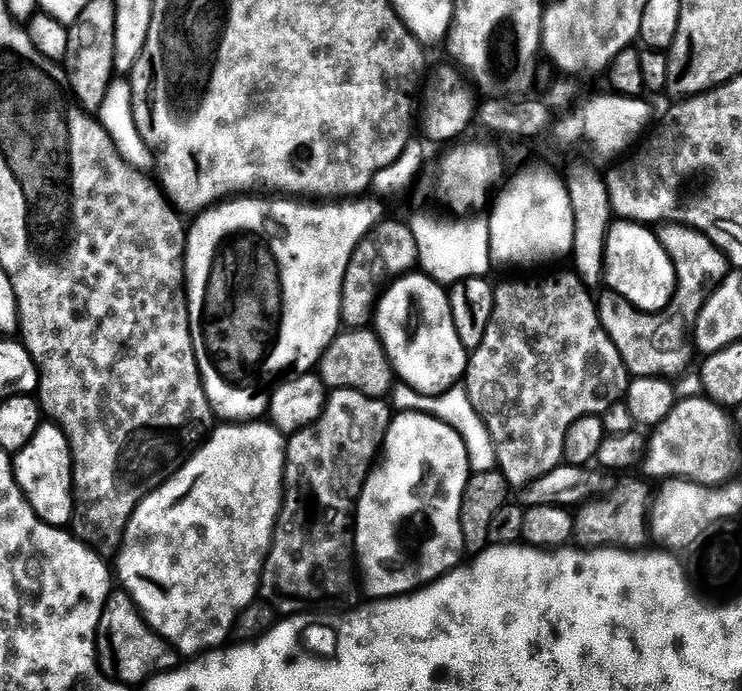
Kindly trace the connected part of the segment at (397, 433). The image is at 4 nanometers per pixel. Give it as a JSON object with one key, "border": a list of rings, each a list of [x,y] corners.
{"border":[[[411,410],[401,411],[393,415],[392,424],[384,436],[384,446],[382,455],[378,463],[369,471],[368,481],[364,484],[364,489],[360,491],[360,498],[356,502],[354,509],[354,556],[358,561],[358,572],[362,577],[362,592],[368,595],[373,601],[386,600],[393,596],[406,596],[409,592],[414,592],[426,584],[432,584],[441,576],[452,571],[461,563],[462,541],[460,538],[460,507],[464,491],[468,485],[470,475],[470,465],[468,463],[469,445],[464,445],[465,437],[461,433],[455,432],[451,426],[445,424],[443,420],[438,420],[434,416],[429,416],[427,412],[413,412]]]}

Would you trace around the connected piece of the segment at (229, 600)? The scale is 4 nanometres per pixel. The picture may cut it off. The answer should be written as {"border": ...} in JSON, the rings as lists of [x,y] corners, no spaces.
{"border":[[[232,422],[220,427],[224,428],[218,429],[212,437],[209,435],[192,453],[192,457],[162,487],[151,492],[137,506],[132,515],[132,521],[128,523],[128,529],[124,531],[124,543],[119,547],[118,555],[115,557],[117,558],[116,568],[120,571],[120,580],[124,583],[121,584],[123,591],[131,596],[148,627],[153,632],[157,632],[160,639],[168,641],[184,658],[196,658],[209,650],[219,649],[225,643],[223,640],[232,636],[232,627],[240,611],[257,599],[262,588],[262,573],[272,545],[276,520],[280,516],[280,507],[284,501],[284,465],[288,461],[285,433],[277,430],[271,422]]]}

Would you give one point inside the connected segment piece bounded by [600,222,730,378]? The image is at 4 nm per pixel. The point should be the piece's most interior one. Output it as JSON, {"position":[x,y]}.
{"position":[654,344]}

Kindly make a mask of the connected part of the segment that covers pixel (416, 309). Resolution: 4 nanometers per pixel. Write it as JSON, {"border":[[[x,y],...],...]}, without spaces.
{"border":[[[428,275],[401,276],[385,288],[376,305],[374,331],[384,343],[393,373],[415,392],[441,396],[463,381],[470,352],[462,346],[458,330],[454,330],[448,292]]]}

